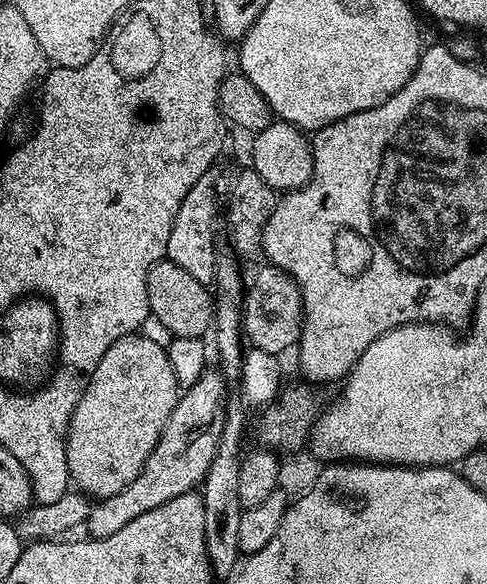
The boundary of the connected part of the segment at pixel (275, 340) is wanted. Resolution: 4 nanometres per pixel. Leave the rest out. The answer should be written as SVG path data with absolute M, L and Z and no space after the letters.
M262 264L262 267L254 274L254 279L249 279L244 290L244 305L242 307L242 329L244 338L253 349L263 350L269 354L285 355L285 350L293 351L298 345L298 338L302 335L302 293L292 280L288 272L284 272L278 266Z

